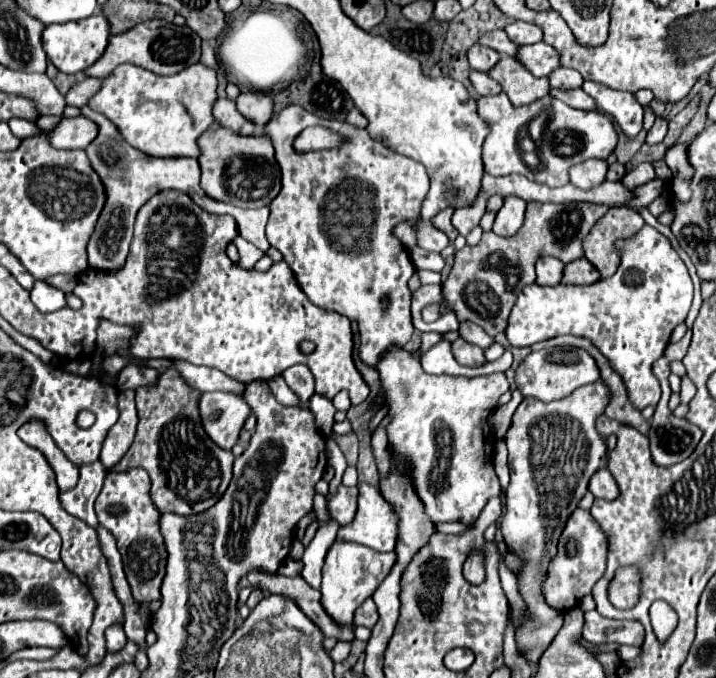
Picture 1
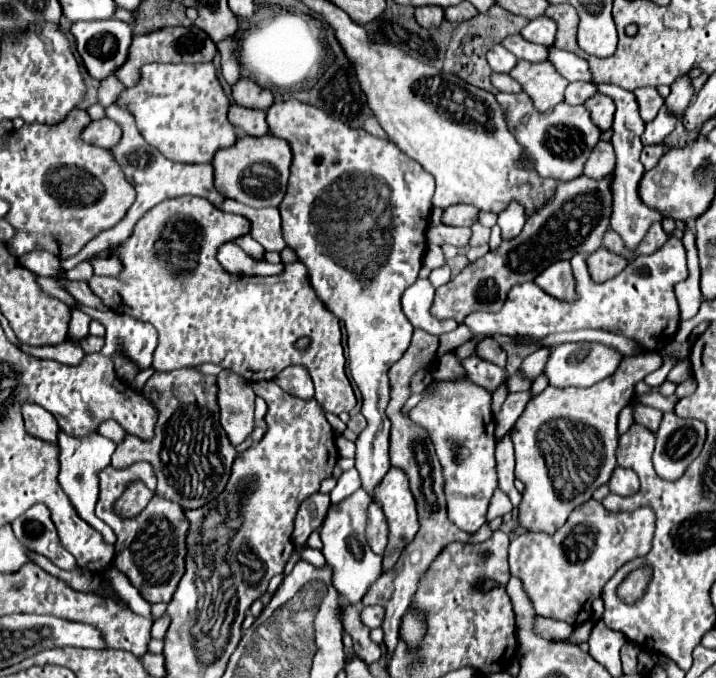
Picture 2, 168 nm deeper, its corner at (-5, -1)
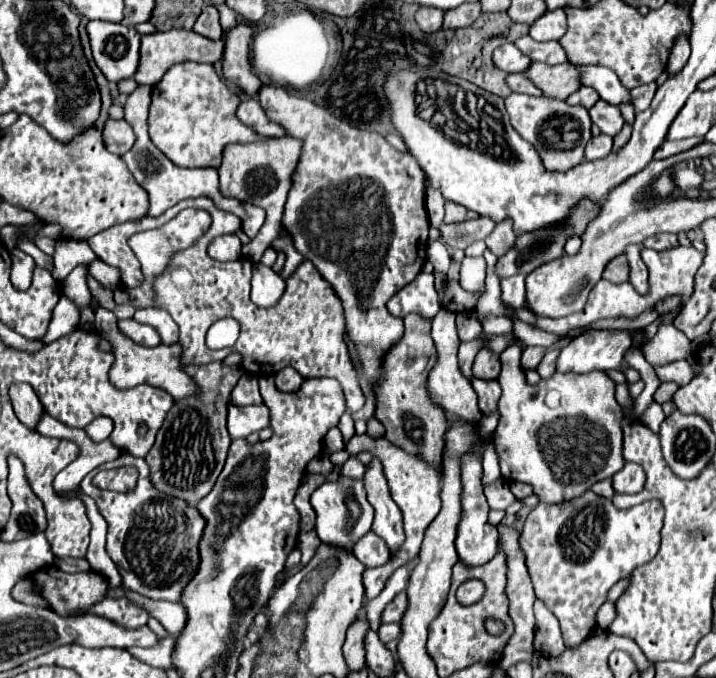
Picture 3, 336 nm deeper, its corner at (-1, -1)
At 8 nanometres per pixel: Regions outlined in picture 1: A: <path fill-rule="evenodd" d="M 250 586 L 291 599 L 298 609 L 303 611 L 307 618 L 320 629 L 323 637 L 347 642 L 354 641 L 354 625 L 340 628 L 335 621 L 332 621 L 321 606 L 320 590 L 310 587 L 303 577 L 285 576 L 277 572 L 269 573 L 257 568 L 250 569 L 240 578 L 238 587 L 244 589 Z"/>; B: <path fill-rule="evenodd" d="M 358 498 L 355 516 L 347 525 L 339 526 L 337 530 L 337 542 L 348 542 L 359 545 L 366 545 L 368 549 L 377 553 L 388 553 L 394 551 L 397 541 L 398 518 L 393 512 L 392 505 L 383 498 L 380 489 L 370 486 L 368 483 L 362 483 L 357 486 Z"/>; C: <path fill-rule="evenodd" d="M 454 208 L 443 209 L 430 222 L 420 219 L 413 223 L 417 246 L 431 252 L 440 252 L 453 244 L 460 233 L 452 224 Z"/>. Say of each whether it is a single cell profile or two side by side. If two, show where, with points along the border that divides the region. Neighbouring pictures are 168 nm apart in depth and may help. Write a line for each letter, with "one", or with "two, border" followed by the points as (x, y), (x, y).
A: one
B: one
C: two, border (429, 222), (438, 228), (450, 243)

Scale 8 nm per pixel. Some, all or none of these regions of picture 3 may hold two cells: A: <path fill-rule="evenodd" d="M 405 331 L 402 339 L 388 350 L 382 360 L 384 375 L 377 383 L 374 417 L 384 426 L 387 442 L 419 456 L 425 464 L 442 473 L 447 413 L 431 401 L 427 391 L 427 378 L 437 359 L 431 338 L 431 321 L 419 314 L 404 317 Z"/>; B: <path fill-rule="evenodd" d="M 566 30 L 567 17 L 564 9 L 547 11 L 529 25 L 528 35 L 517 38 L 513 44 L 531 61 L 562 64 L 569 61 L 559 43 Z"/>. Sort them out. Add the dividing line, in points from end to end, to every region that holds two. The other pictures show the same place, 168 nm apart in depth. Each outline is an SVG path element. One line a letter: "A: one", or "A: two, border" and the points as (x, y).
A: one
B: two, border (528, 35), (539, 41), (558, 41)

